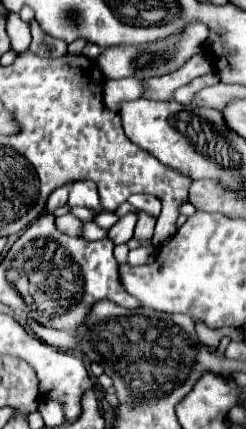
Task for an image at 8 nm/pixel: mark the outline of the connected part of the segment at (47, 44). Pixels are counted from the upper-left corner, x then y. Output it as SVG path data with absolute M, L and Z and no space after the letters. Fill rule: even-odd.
M30 20L28 26L30 26L30 30L32 30L30 50L32 50L34 54L38 54L38 56L48 56L48 58L64 56L64 54L66 54L66 42L64 42L64 40L46 34L36 20Z

